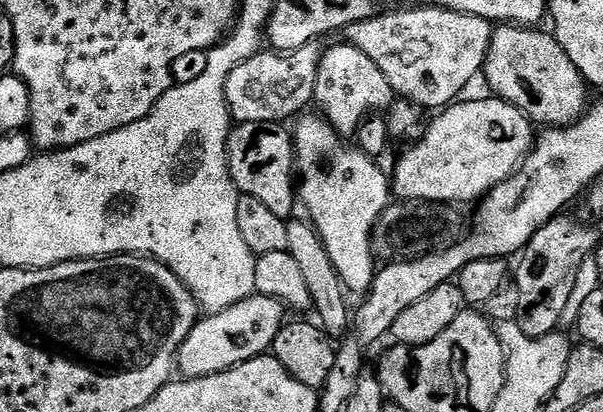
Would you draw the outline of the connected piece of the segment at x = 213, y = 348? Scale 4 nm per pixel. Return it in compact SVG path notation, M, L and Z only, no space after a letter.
M253 295L214 314L207 314L193 326L179 351L177 372L192 380L229 370L246 360L264 355L285 323L285 305L268 296Z

